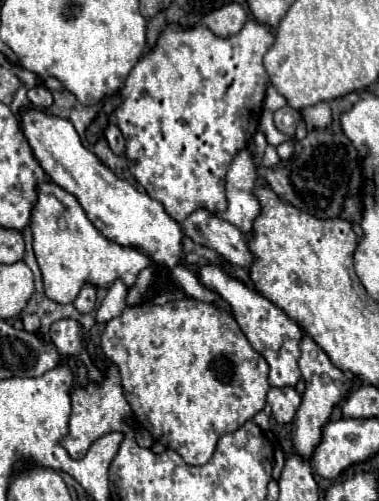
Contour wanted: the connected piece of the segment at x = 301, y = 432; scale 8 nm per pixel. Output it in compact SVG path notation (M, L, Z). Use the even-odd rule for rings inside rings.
M303 337L301 341L301 357L299 357L299 369L303 373L303 379L305 379L305 393L303 393L303 401L297 409L297 415L293 419L293 431L291 431L291 439L293 439L293 449L303 455L303 457L311 457L315 445L319 443L321 439L321 429L323 425L329 421L329 415L333 411L333 407L349 393L351 389L351 379L341 373L333 363L331 359L327 357L327 353L311 339L311 337ZM337 373L341 373L341 379L337 381Z

